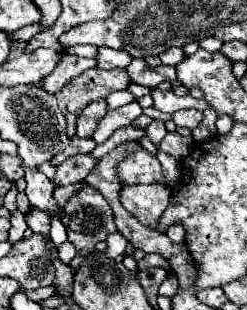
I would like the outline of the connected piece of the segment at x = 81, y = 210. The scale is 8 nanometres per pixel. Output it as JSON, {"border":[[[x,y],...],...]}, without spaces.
{"border":[[[83,185],[65,203],[61,223],[67,227],[69,241],[79,255],[91,255],[99,241],[105,241],[107,235],[117,231],[109,203],[89,185]]]}

